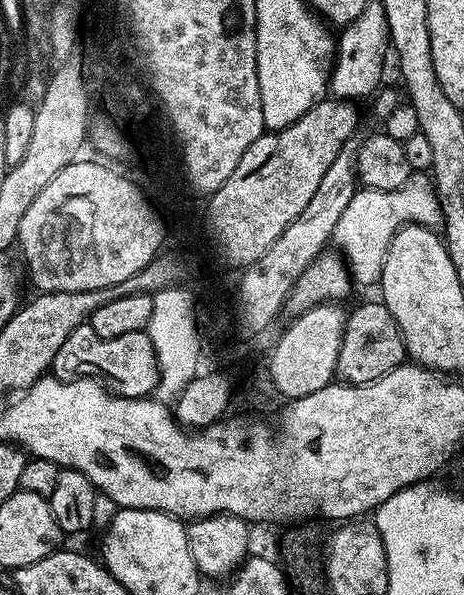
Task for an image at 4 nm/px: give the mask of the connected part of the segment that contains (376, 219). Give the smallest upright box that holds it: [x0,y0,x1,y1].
[334,180,442,287]

